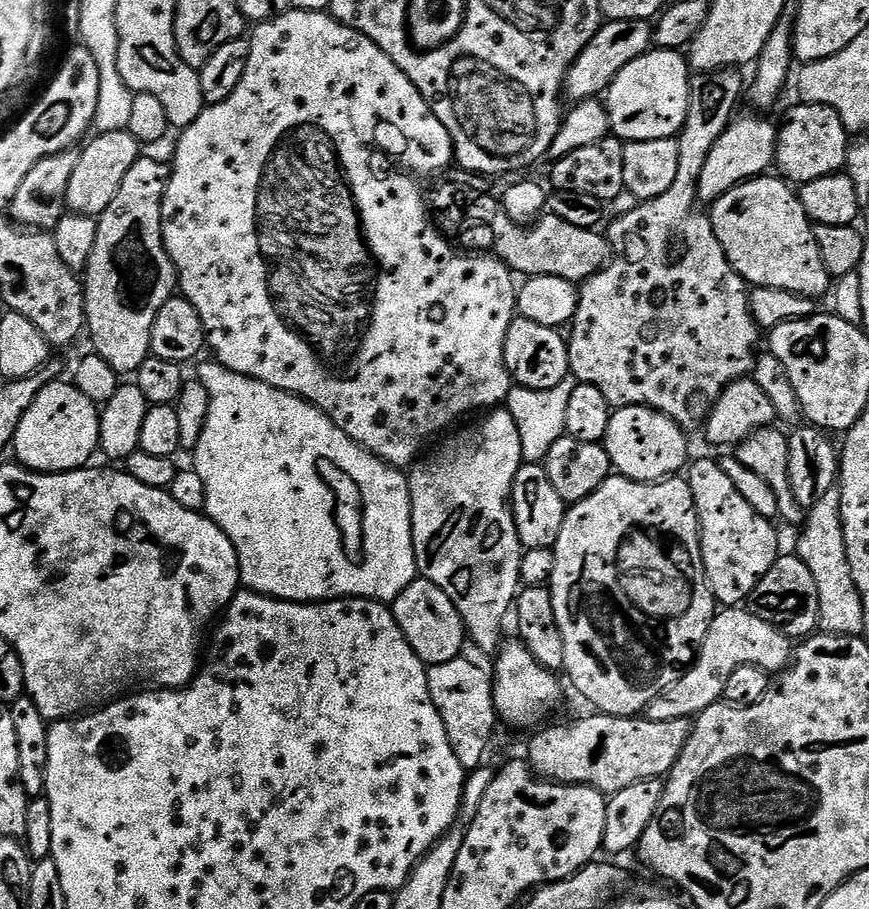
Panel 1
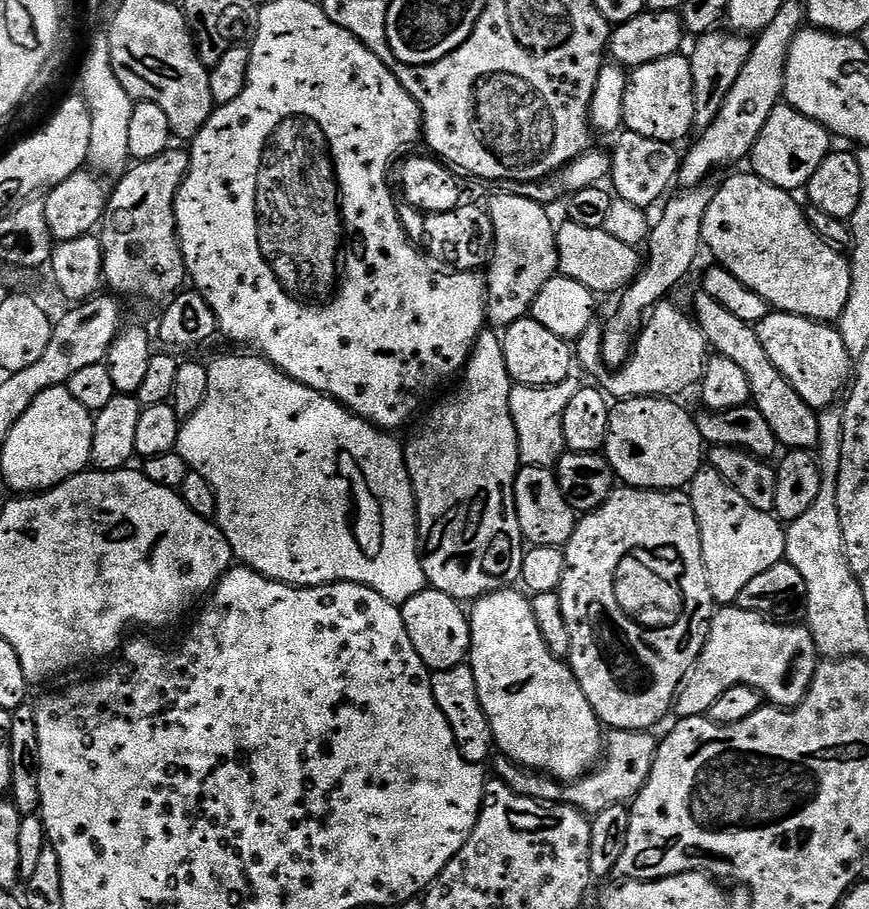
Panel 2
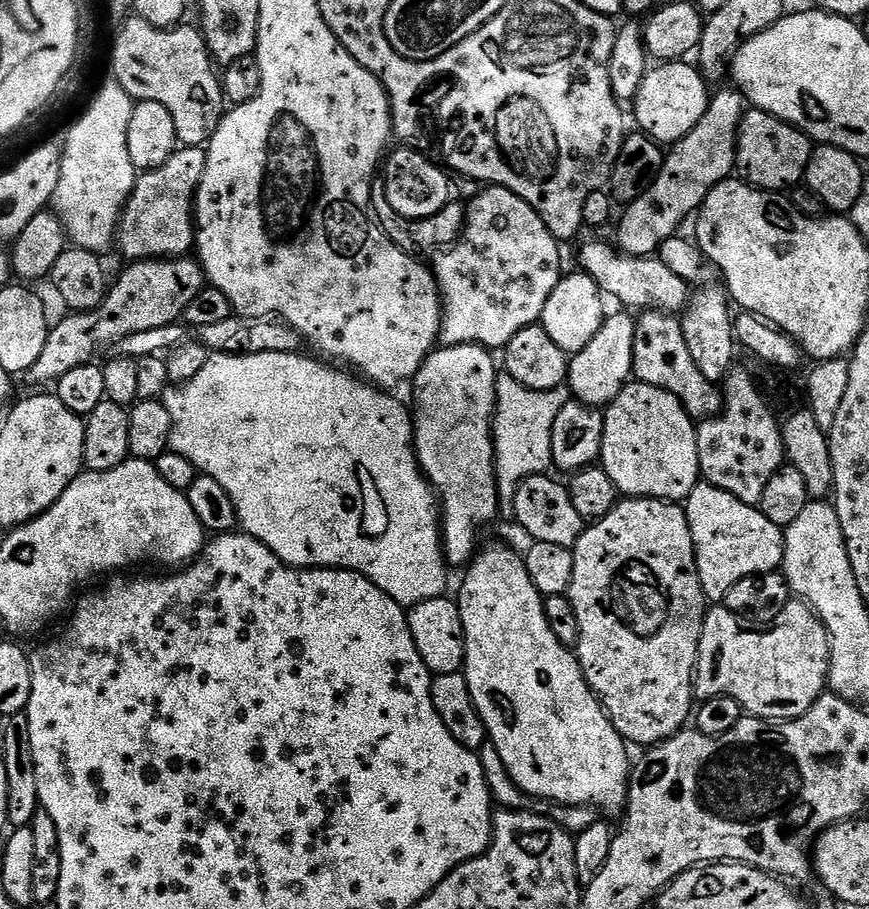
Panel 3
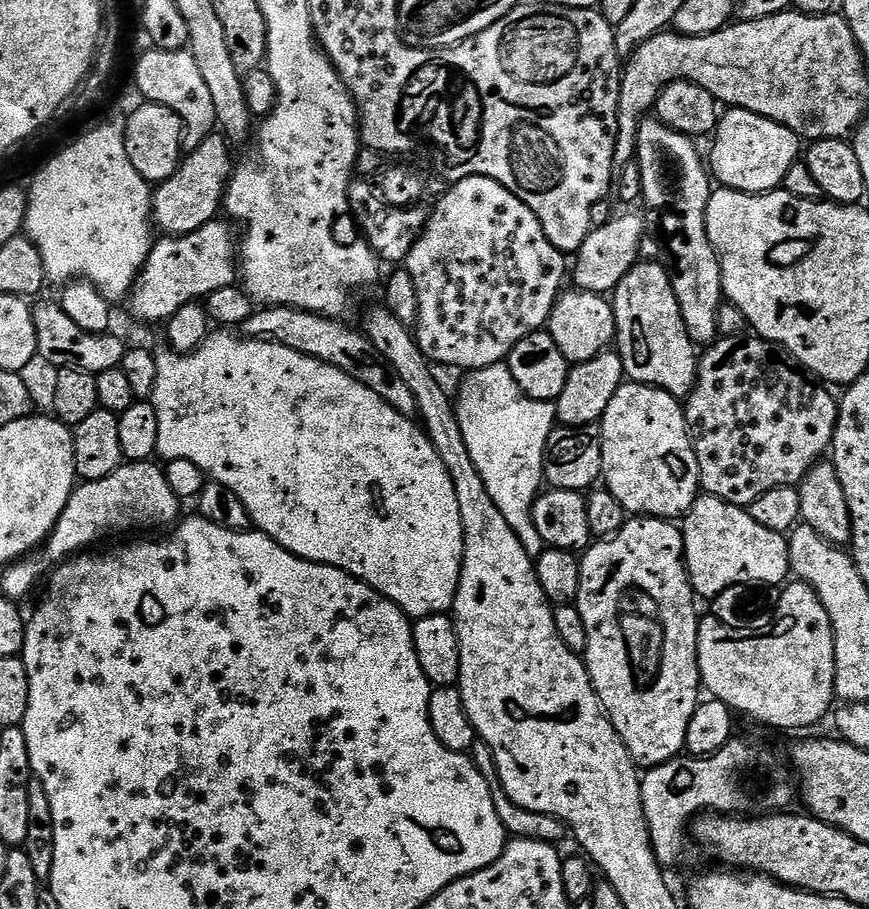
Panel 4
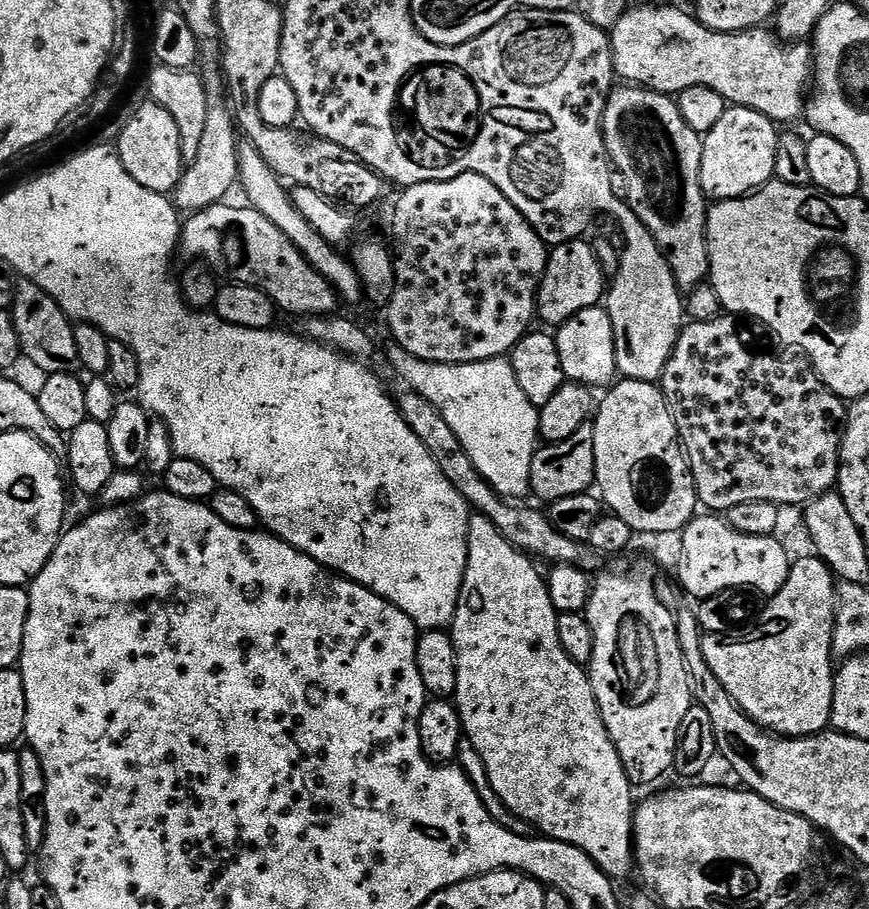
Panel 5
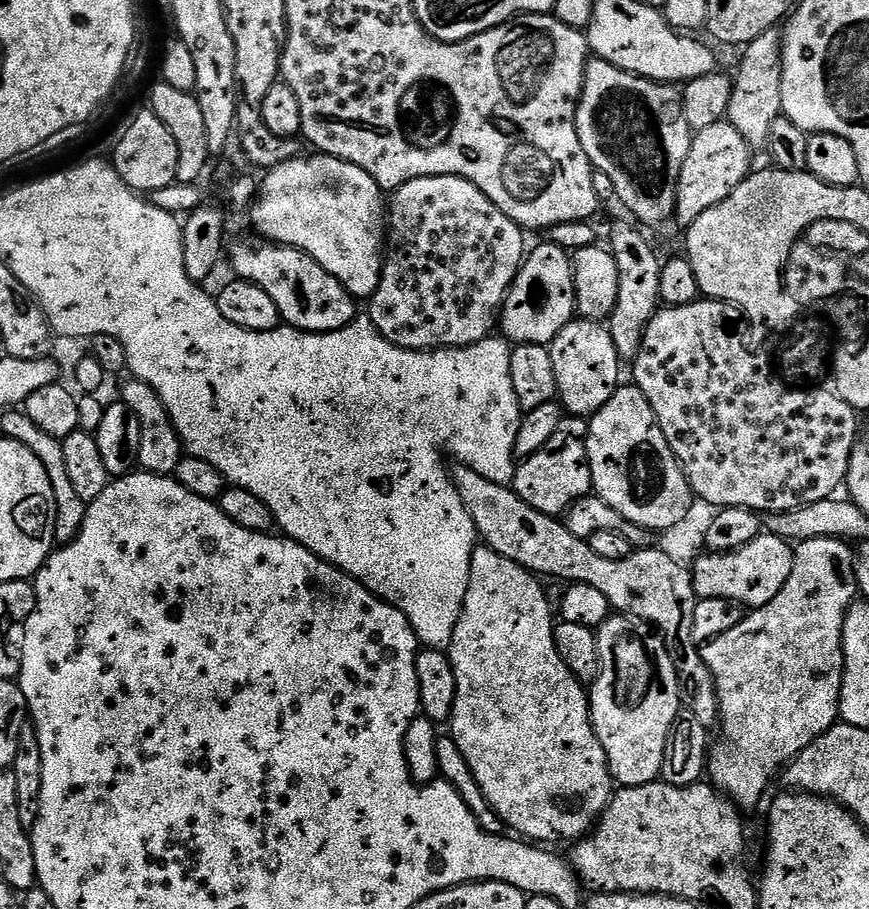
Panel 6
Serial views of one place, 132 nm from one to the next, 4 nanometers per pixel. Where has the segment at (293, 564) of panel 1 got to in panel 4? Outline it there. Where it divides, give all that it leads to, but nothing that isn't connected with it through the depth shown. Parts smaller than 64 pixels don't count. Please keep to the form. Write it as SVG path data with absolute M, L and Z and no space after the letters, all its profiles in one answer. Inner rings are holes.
M228 330L217 332L220 332L217 336L216 333L209 335L207 340L203 340L194 351L187 354L171 350L155 353L158 376L150 402L158 418L156 456L164 462L194 462L194 466L198 466L198 470L202 470L209 481L230 486L230 490L234 490L234 494L242 498L242 506L246 506L253 525L271 540L278 542L298 558L341 568L343 572L350 573L354 578L371 586L375 592L380 592L390 602L394 602L404 611L405 616L419 618L451 613L460 585L460 571L464 565L464 527L458 510L458 494L454 494L454 482L442 458L426 438L423 427L415 419L398 414L398 410L378 398L374 390L362 386L362 382L350 378L350 374L326 362L315 360L306 354L298 354L298 350L290 350L271 340L249 340L239 335L231 336L228 333L231 331Z

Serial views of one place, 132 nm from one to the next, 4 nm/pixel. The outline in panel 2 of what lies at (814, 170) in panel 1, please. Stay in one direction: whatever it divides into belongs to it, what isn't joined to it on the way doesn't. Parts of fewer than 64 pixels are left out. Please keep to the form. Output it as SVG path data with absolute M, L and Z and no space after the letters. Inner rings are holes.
M786 102L778 103L762 132L758 134L758 142L754 142L750 157L751 171L770 186L778 186L783 192L795 193L796 188L803 189L810 182L814 170L822 166L822 162L833 151L834 137L828 129L818 122L806 118L798 110L794 110Z

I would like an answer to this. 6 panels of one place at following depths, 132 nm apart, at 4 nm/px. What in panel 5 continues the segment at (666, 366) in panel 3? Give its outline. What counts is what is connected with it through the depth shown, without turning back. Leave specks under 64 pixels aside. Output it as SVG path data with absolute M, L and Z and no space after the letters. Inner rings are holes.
M625 202L621 208L616 208L616 212L609 214L607 219L612 224L617 224L618 232L624 236L624 245L619 251L618 270L611 279L604 299L604 307L610 314L610 322L614 326L616 371L621 377L629 380L656 382L663 374L666 362L680 337L680 330L686 323L686 304L674 274L666 262L663 248L658 246L658 242L634 214L632 207Z

